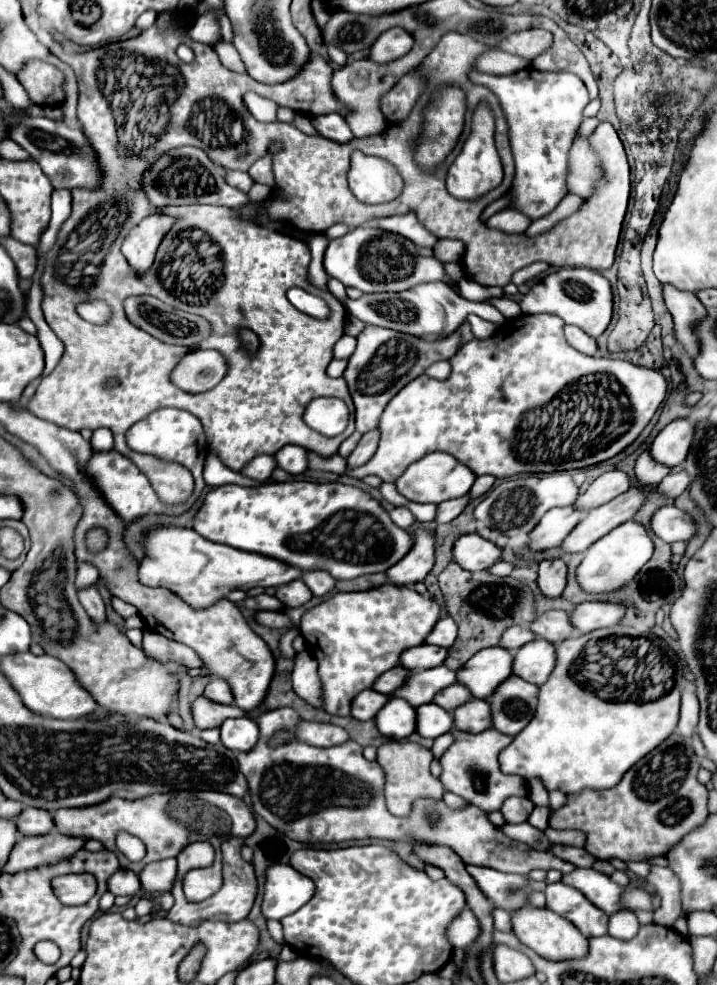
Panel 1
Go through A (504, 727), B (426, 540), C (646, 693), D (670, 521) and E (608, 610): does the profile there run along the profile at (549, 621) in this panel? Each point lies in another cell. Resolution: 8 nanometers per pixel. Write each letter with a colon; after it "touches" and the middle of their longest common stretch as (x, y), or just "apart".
A: apart
B: apart
C: touches (566, 638)
D: apart
E: touches (571, 623)

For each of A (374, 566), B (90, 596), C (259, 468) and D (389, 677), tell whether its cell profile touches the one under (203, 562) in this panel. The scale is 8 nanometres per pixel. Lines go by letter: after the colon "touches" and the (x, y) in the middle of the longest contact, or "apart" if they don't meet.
A: touches (245, 550)
B: apart
C: apart
D: apart

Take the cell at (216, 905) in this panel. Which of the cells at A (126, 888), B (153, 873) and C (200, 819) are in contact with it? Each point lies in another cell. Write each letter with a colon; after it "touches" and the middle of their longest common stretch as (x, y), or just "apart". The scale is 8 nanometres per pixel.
A: apart
B: touches (175, 875)
C: touches (228, 840)

